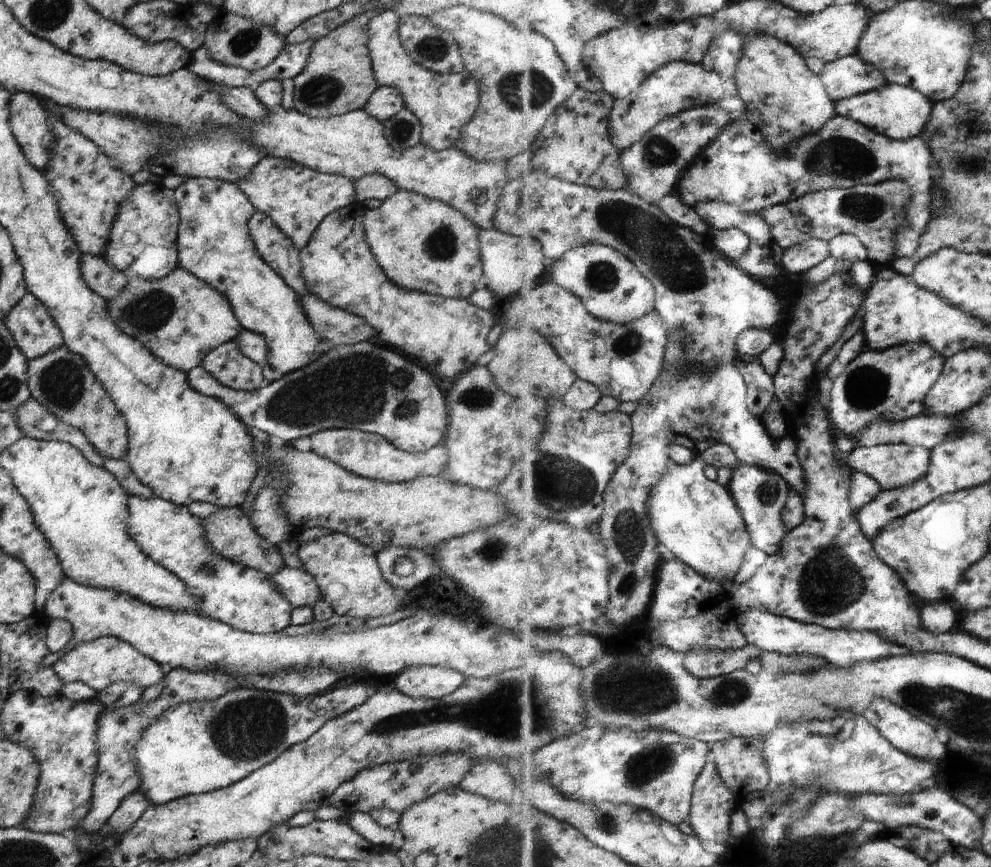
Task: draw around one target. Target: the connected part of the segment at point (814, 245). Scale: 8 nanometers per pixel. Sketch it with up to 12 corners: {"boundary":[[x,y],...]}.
{"boundary":[[803,237],[784,257],[787,272],[805,275],[832,256],[824,239]]}

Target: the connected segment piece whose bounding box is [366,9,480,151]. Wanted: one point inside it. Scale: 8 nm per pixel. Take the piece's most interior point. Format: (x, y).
(442, 103)

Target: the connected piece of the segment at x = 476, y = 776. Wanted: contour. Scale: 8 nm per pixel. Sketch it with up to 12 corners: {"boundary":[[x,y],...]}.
{"boundary":[[483,760],[459,787],[502,803],[517,799],[516,782],[499,761]]}

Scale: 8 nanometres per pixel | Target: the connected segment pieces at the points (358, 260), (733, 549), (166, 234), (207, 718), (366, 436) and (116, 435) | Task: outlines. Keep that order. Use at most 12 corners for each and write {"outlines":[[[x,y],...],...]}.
{"outlines":[[[364,206],[299,251],[308,292],[378,342],[458,378],[493,350],[498,312],[390,282]],[[708,462],[670,463],[652,528],[705,579],[734,583],[755,545]],[[137,185],[102,258],[126,278],[179,266],[174,190]],[[236,688],[132,750],[151,804],[228,788],[377,688]],[[346,428],[312,434],[310,451],[370,480],[440,477],[443,444],[409,453]],[[80,354],[29,361],[27,385],[100,456],[125,460],[127,424]]]}

